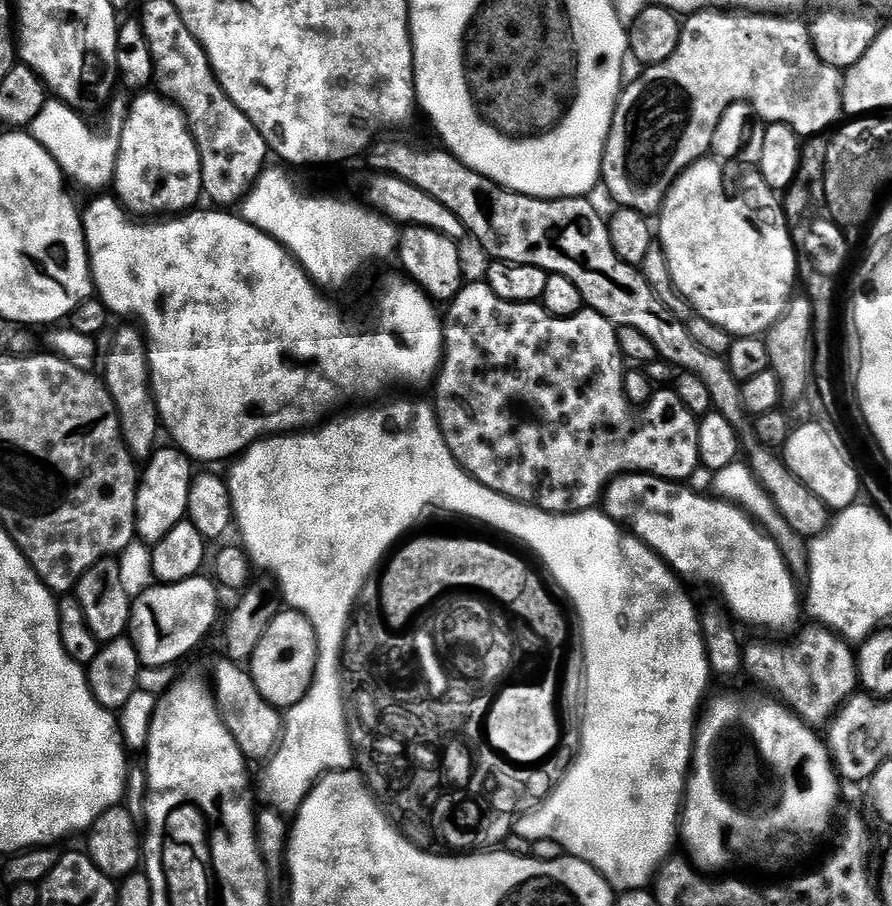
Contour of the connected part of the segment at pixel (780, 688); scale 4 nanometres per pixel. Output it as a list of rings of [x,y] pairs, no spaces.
[[[823,626],[801,627],[793,644],[748,644],[742,648],[742,668],[756,684],[769,688],[789,709],[805,714],[824,700],[828,688],[851,693],[856,680],[853,649],[835,632]]]

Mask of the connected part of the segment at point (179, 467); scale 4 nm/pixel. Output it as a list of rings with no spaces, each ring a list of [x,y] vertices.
[[[157,447],[143,465],[144,473],[139,473],[134,501],[134,528],[148,539],[155,542],[171,530],[178,521],[185,519],[187,510],[188,488],[194,477],[193,461],[179,448]]]

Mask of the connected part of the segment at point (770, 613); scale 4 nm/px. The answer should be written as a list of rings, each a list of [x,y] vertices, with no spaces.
[[[617,476],[604,489],[602,508],[611,520],[627,529],[641,544],[651,548],[681,581],[693,580],[696,584],[713,588],[724,599],[725,606],[742,623],[749,624],[752,628],[761,628],[764,632],[784,632],[792,627],[795,629],[800,612],[802,616],[802,596],[801,593],[800,596],[796,593],[796,584],[792,581],[793,569],[779,546],[743,508],[712,494],[703,496],[688,487],[692,486],[660,480],[656,476]]]

